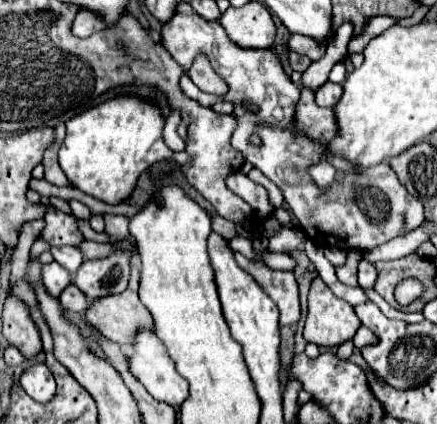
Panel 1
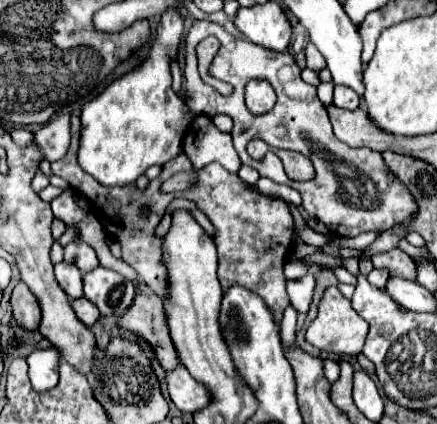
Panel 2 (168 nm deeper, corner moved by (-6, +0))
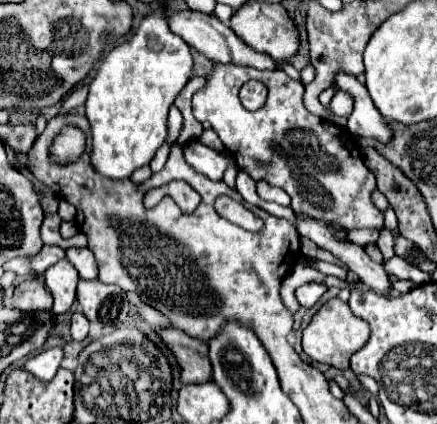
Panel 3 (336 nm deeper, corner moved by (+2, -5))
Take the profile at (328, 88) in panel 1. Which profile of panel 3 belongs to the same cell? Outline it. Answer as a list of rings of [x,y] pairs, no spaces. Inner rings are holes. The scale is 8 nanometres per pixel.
[[[340,90],[340,92],[332,98],[332,102],[330,102],[332,112],[334,112],[336,116],[344,116],[344,118],[348,118],[348,114],[352,114],[352,106],[354,106],[352,96],[350,96],[348,92],[342,92],[342,90]]]

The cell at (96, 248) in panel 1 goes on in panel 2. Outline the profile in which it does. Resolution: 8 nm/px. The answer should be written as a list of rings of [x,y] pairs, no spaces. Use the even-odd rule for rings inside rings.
[[[140,281],[140,291],[136,293],[132,305],[118,317],[118,327],[142,337],[152,347],[164,369],[178,365],[178,357],[164,321],[164,303],[148,289],[148,285],[144,285],[144,281]]]

